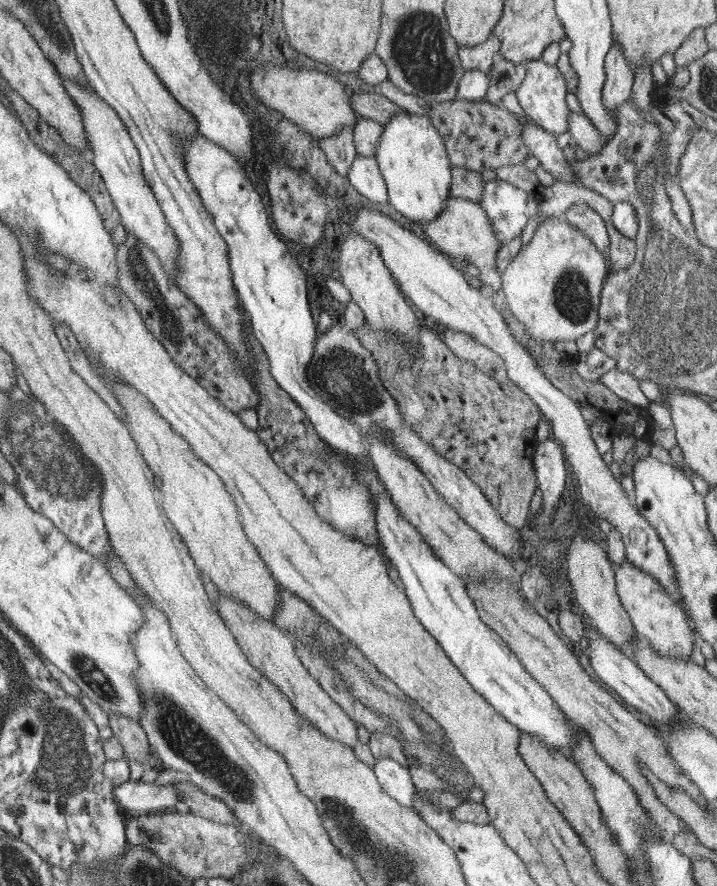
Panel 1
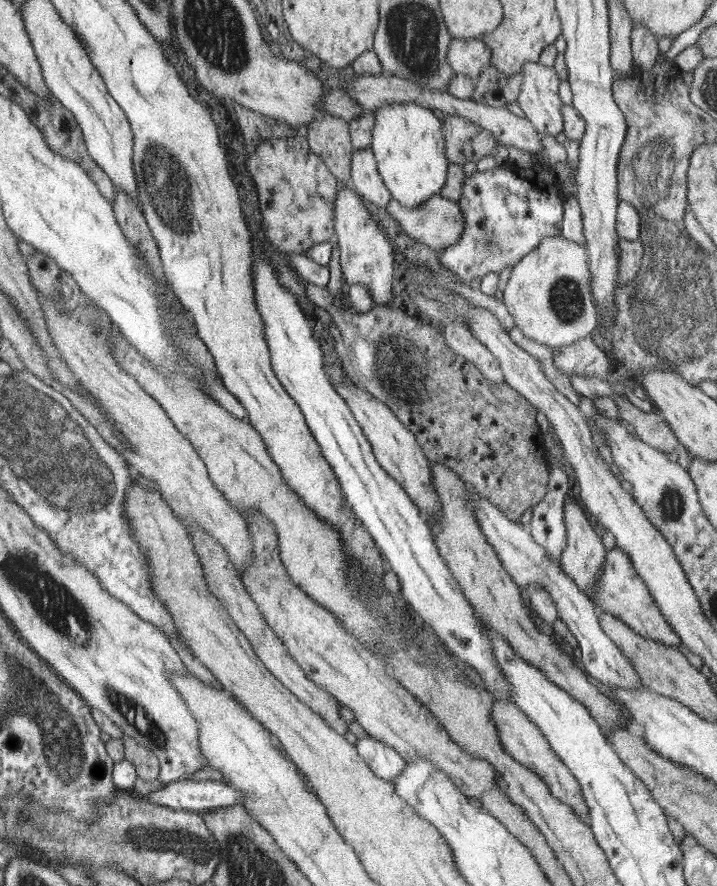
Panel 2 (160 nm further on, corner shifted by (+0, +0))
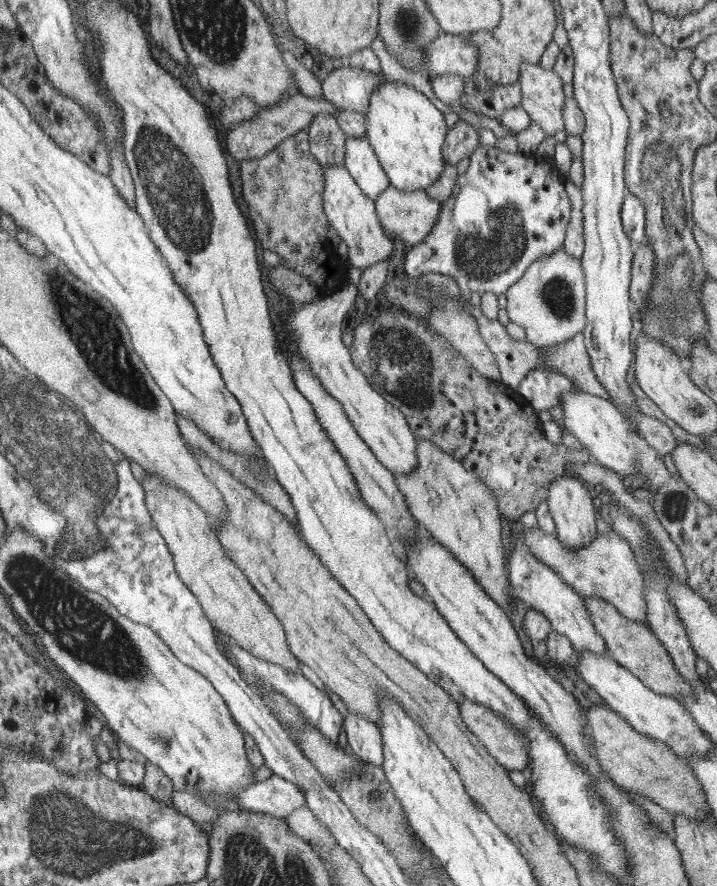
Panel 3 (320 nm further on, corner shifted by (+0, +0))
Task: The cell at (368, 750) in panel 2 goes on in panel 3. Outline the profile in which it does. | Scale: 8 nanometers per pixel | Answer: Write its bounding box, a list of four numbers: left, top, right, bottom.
[342,711,383,766]

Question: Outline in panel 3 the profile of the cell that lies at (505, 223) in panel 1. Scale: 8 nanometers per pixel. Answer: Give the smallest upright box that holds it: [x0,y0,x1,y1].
[403,146,571,294]

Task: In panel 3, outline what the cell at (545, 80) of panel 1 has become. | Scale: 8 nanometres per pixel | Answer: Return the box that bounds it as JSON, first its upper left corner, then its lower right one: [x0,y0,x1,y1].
[518,62,565,136]

